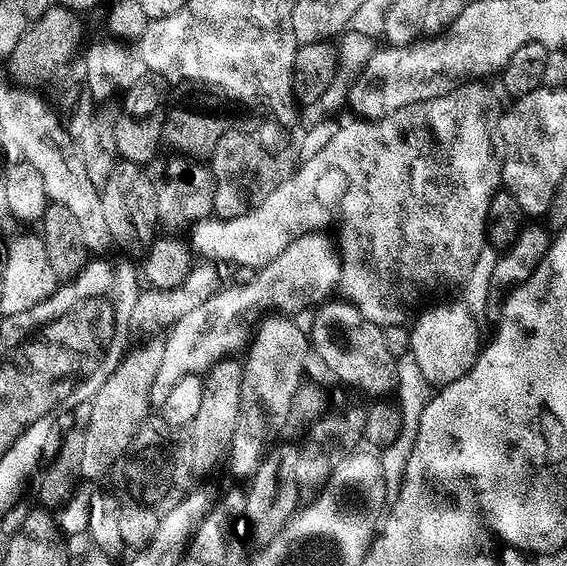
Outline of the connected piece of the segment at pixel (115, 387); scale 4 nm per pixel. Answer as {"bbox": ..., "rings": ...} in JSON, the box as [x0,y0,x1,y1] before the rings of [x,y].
{"bbox":[79,337,164,479],"rings":[[[152,337],[147,341],[141,342],[140,349],[125,354],[121,358],[117,367],[111,368],[107,372],[108,376],[100,383],[100,388],[92,395],[92,404],[88,407],[88,420],[82,424],[85,440],[83,442],[83,452],[79,466],[79,474],[84,474],[88,479],[100,479],[109,474],[114,465],[114,461],[118,461],[118,457],[122,457],[122,453],[126,449],[126,445],[130,445],[130,441],[134,437],[134,433],[139,427],[145,426],[148,415],[148,403],[152,396],[152,379],[155,377],[158,365],[162,363],[162,353],[164,352],[164,344],[159,338]]]}

